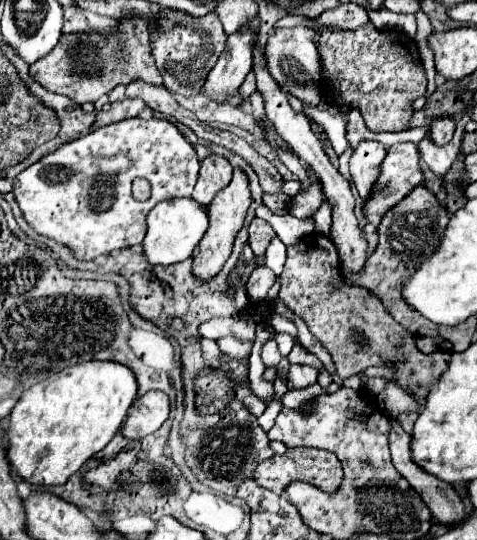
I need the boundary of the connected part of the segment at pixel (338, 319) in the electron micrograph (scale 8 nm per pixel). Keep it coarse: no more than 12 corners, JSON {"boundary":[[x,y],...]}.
{"boundary":[[329,237],[287,247],[279,299],[341,379],[371,365],[427,397],[451,353],[421,353],[379,297],[343,281]]}

